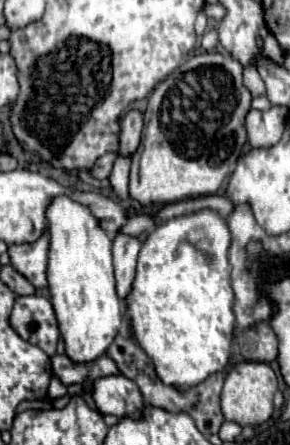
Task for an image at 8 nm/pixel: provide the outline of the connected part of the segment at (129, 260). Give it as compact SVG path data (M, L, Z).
M120 231L114 235L114 275L116 275L116 289L120 299L124 299L132 287L140 245L142 243L138 237Z

